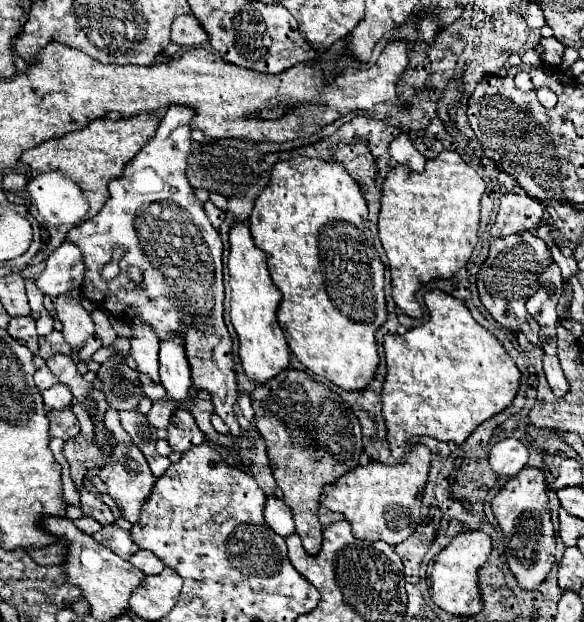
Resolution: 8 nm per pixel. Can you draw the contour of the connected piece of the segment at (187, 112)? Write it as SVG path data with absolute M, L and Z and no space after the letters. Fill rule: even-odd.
M172 104L166 116L160 122L158 134L146 144L136 158L132 158L120 180L112 180L110 184L110 200L104 204L102 212L94 218L80 222L68 232L68 240L78 244L84 252L86 276L82 284L82 292L94 302L98 308L108 304L108 312L112 316L120 316L122 320L130 322L132 318L140 318L148 322L160 340L182 336L186 342L186 354L192 368L192 384L194 388L206 388L212 394L214 414L218 414L230 432L236 436L236 450L240 450L240 426L234 416L234 402L238 398L236 388L236 372L232 362L232 338L224 324L224 286L222 286L222 240L216 228L210 224L204 204L194 196L194 188L188 184L186 178L186 158L192 152L192 138L190 138L190 120L194 118L194 110L190 106ZM114 246L126 246L126 256L122 258L122 274L114 280L104 280L100 276L104 264L112 258ZM128 266L140 266L144 272L144 288L134 286L128 276Z

